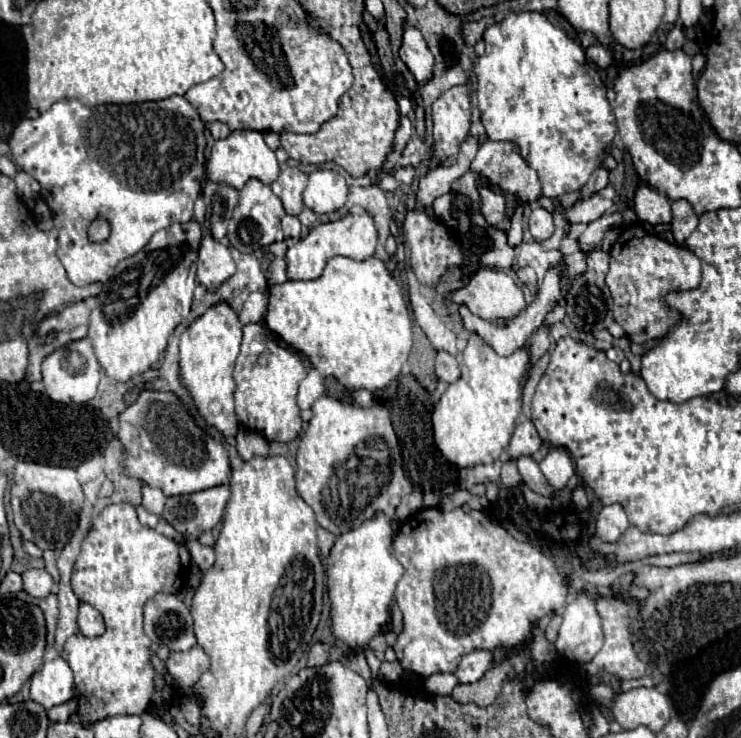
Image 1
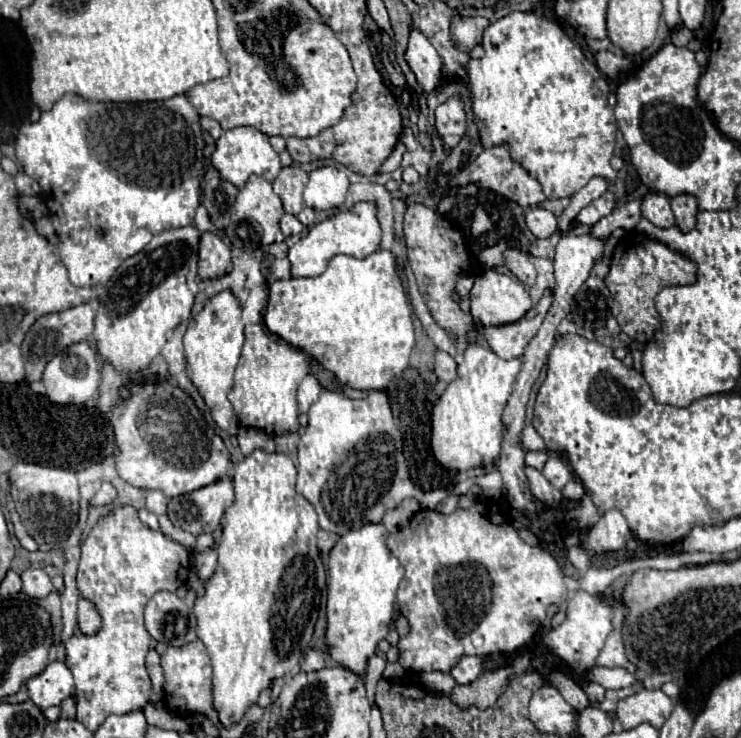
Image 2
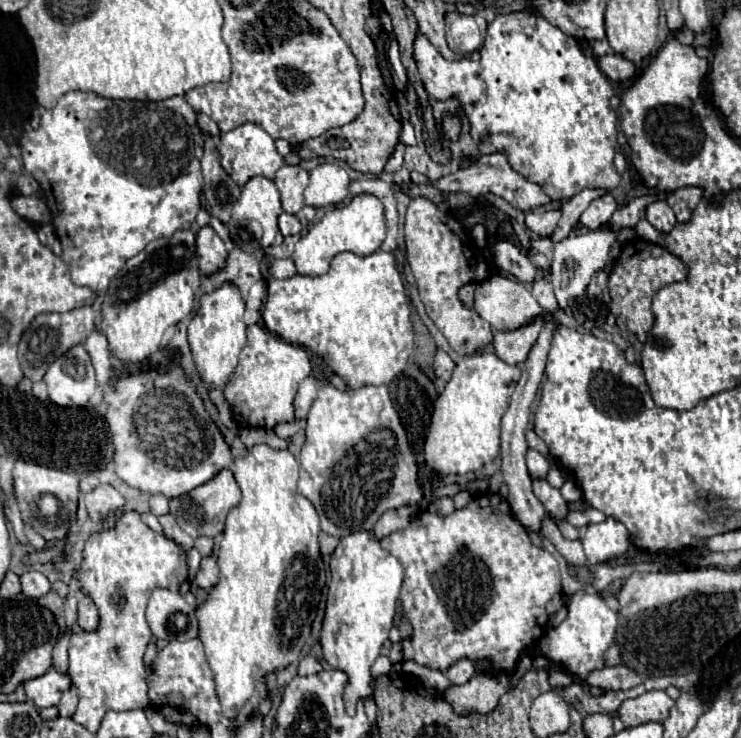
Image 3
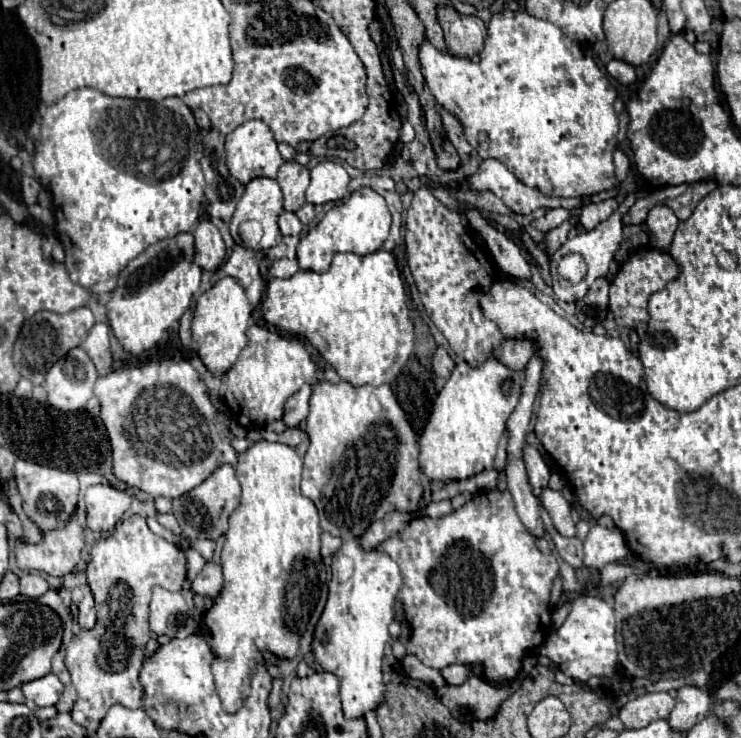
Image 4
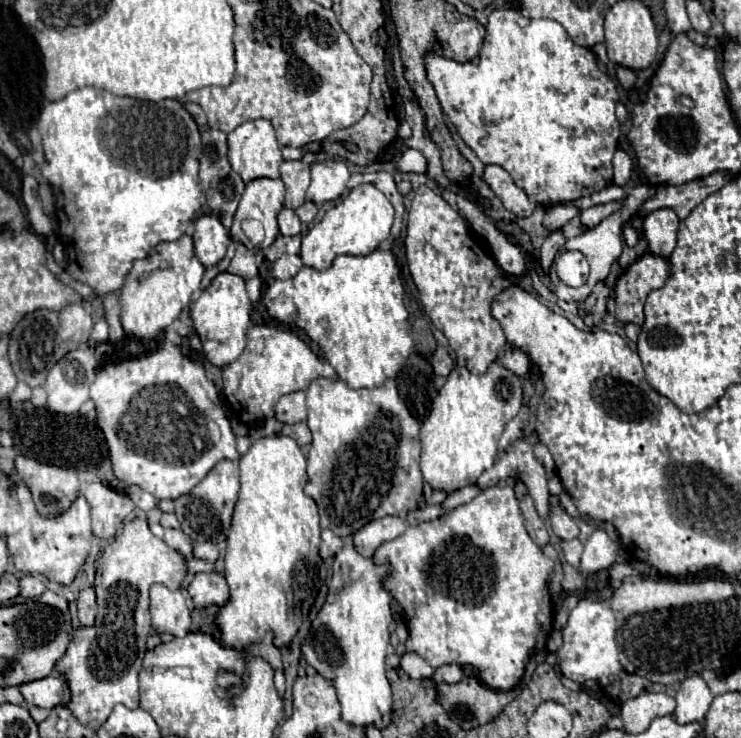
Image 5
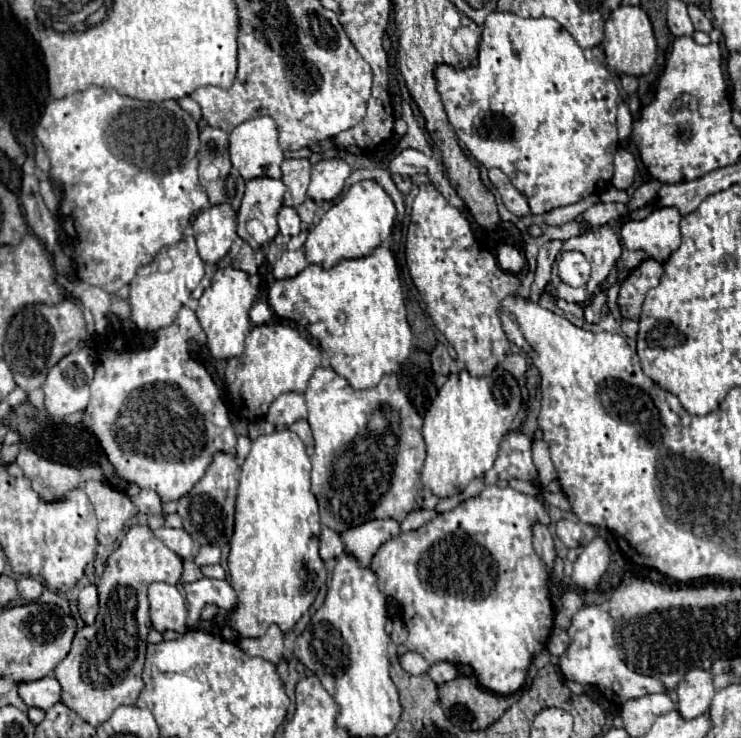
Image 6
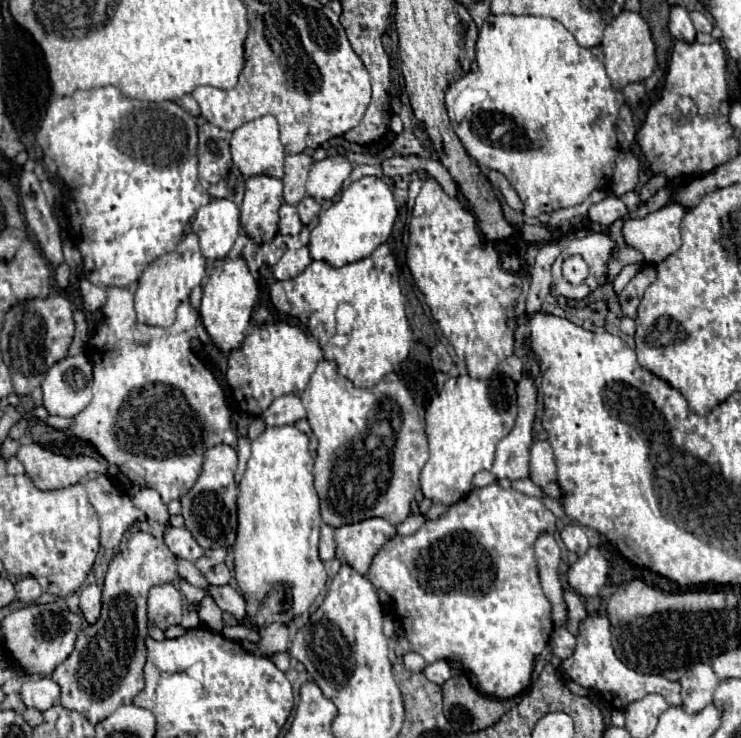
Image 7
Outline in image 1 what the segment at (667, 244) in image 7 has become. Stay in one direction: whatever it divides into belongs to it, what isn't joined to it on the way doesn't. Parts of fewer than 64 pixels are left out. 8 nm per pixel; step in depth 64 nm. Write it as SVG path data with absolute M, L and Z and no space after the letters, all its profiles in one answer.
M640 188L634 198L634 210L638 214L638 220L650 222L650 224L670 224L672 212L670 212L670 200L666 194L656 192L654 188Z

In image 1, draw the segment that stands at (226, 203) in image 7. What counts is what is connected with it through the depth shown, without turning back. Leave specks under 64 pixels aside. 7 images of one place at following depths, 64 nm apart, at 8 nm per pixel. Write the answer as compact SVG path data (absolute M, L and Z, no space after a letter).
M206 234L200 244L196 280L204 284L208 290L214 290L234 272L236 272L236 264L230 256L230 248L218 242L216 238L212 238L212 234Z

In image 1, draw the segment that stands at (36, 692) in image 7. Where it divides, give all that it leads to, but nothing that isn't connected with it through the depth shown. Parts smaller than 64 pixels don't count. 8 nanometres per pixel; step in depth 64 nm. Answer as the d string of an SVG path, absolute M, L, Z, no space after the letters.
M60 656L44 662L30 678L30 696L46 710L68 702L74 696L74 678L68 662Z

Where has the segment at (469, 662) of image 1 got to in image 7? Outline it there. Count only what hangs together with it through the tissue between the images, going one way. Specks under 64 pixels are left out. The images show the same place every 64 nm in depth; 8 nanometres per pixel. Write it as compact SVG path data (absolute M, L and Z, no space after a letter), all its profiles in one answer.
M436 660L432 664L428 664L424 668L424 676L430 680L430 682L436 682L436 684L444 684L448 678L452 677L451 668L447 661Z

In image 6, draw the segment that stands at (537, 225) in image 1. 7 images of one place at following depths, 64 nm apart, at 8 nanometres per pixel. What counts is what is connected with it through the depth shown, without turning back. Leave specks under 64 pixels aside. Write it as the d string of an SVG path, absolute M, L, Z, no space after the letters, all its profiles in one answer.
M588 196L588 198L582 198L580 202L576 202L576 204L572 204L572 206L554 208L554 210L546 212L546 214L544 214L544 220L546 220L546 224L550 224L550 226L560 226L560 224L566 224L566 222L578 218L580 214L584 214L584 210L588 210L592 204L594 204L594 198Z

